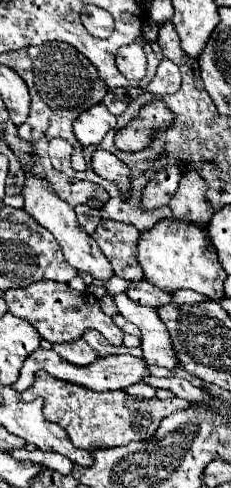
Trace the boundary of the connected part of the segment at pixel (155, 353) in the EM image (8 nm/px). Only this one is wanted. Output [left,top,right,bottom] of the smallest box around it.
[113,293,179,369]

